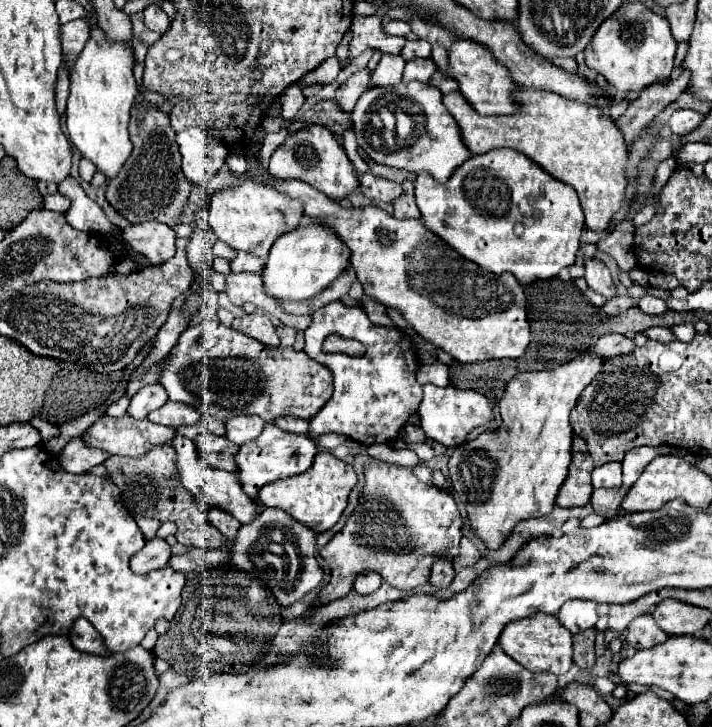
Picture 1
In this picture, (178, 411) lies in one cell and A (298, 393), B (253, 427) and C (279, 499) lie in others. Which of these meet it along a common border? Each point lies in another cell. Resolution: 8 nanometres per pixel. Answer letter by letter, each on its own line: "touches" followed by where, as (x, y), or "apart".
A: touches (190, 405)
B: apart
C: apart

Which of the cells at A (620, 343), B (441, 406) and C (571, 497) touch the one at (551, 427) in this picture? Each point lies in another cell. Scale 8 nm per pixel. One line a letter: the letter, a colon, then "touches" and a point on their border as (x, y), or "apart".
A: touches (597, 353)
B: touches (457, 445)
C: touches (564, 478)

